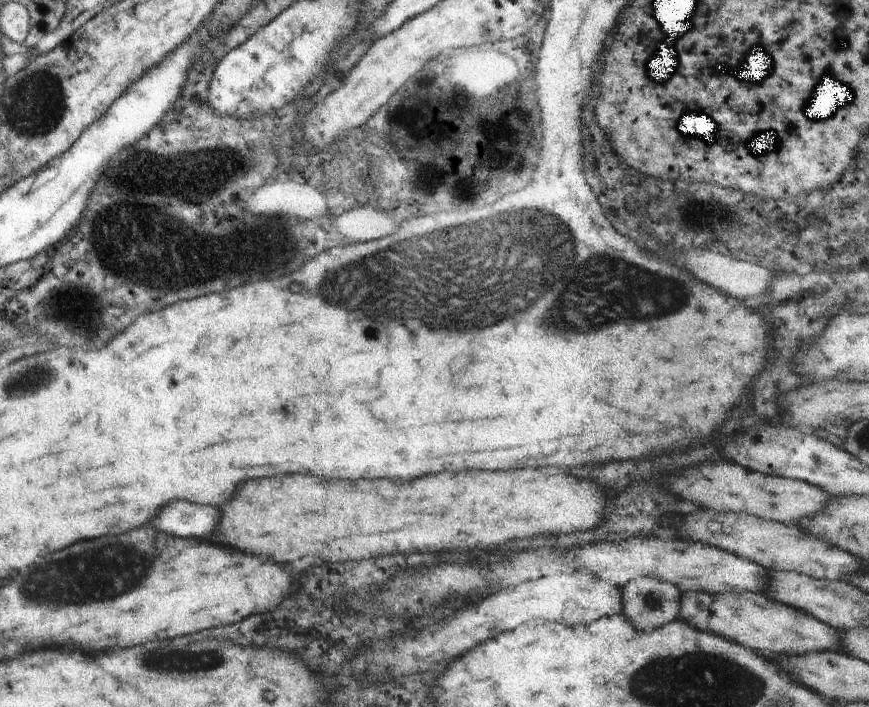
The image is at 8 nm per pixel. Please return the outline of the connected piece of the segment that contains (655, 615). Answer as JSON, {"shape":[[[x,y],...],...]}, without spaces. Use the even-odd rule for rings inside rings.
{"shape":[[[652,577],[637,578],[621,592],[622,612],[638,630],[660,628],[679,616],[682,592],[669,582]]]}

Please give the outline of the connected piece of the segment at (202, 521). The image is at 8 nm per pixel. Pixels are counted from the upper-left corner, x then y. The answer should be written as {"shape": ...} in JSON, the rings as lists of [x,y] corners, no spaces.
{"shape":[[[170,502],[156,516],[156,530],[172,534],[172,536],[192,536],[192,538],[208,538],[220,518],[220,510],[212,506],[198,506],[190,502]]]}

